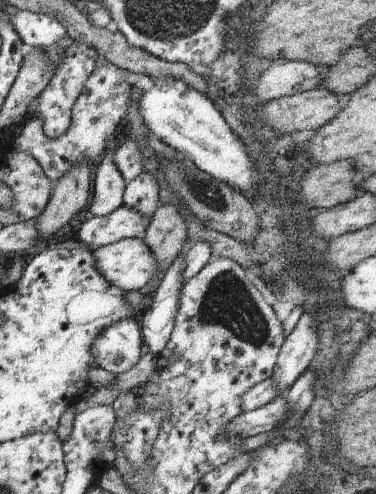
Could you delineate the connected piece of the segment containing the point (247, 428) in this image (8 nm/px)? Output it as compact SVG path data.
M278 396L267 406L254 411L243 411L240 417L231 422L224 432L229 439L246 439L260 433L271 432L280 426L288 414L288 402L285 396Z

